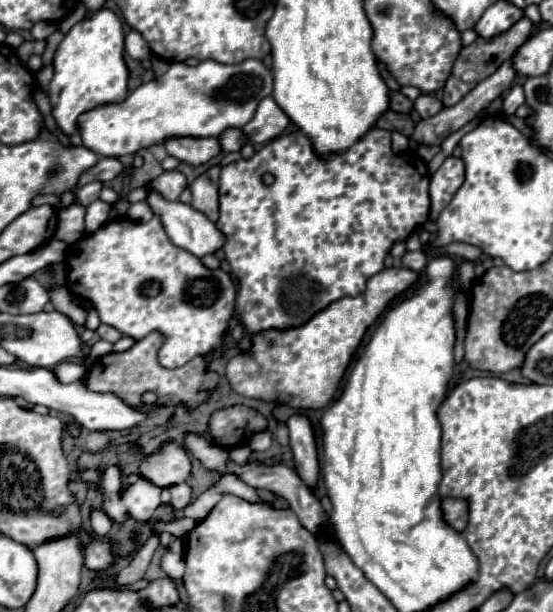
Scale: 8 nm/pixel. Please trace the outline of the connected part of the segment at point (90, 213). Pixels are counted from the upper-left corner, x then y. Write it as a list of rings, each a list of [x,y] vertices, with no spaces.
[[[97,199],[93,201],[91,205],[87,205],[87,215],[85,215],[85,233],[93,233],[95,229],[99,229],[107,217],[109,217],[109,211],[111,211],[111,205]]]

